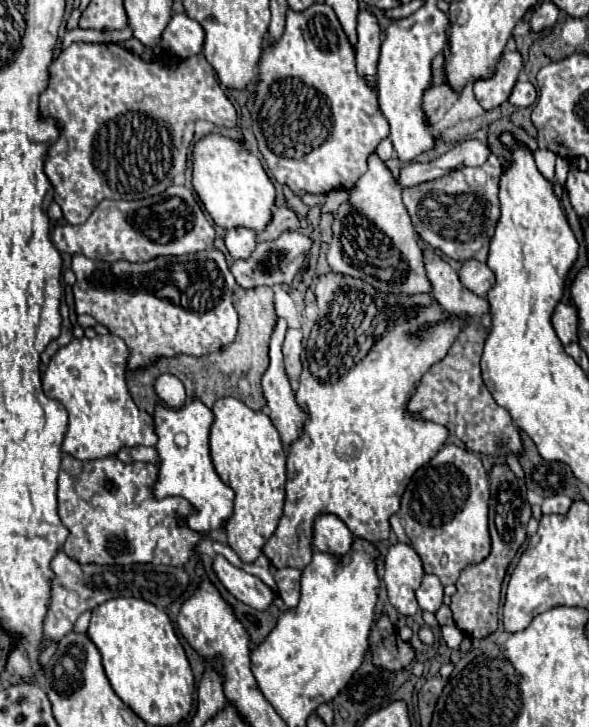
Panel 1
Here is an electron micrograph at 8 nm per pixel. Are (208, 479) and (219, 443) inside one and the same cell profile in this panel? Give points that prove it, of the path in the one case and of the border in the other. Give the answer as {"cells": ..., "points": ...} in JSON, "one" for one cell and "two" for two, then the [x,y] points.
{"cells":"two","points":[[213,409],[214,421],[212,427],[210,428],[209,449],[212,462],[214,463],[214,468],[216,469],[216,472],[221,475]]}

